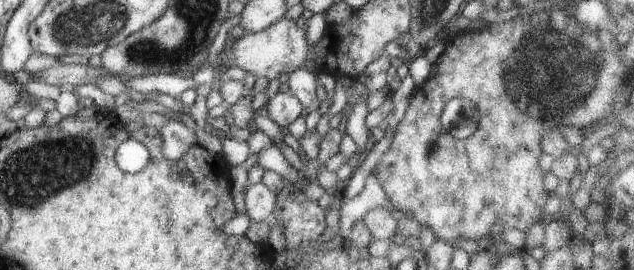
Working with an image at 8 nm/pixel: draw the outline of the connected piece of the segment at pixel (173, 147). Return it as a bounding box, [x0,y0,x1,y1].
[157,119,197,161]

